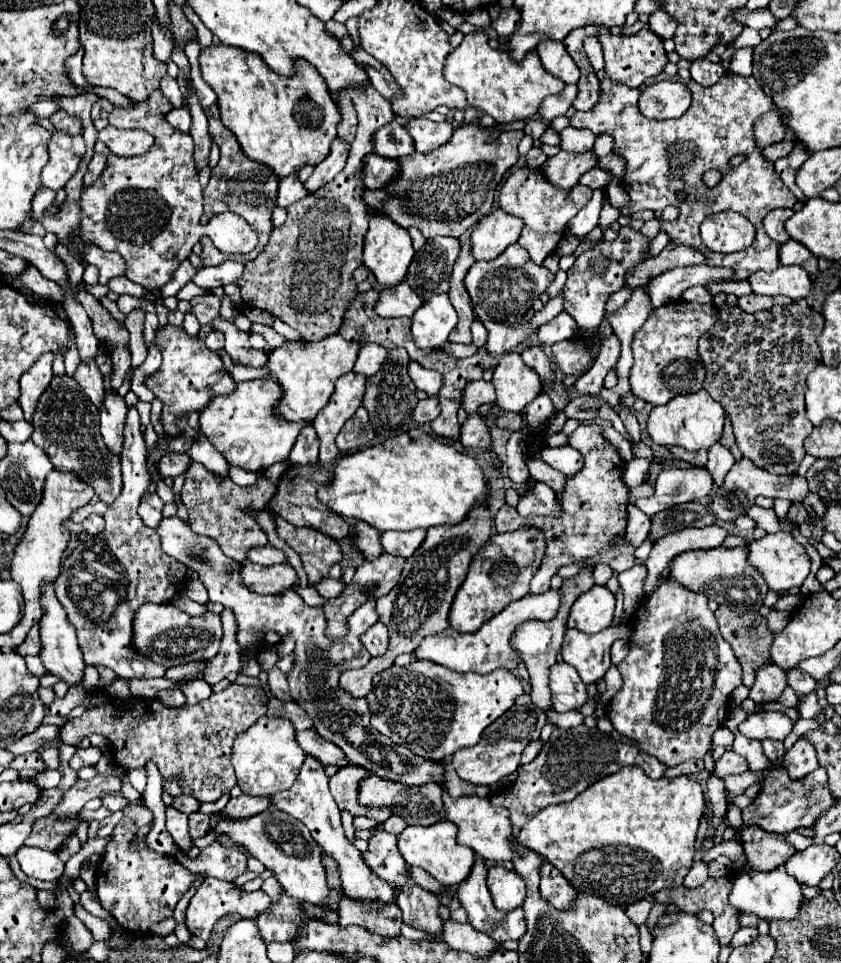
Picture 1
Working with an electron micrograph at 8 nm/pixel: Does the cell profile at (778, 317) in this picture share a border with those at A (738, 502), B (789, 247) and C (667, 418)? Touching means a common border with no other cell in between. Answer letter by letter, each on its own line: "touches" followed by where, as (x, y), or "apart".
A: touches (767, 470)
B: apart
C: touches (714, 399)

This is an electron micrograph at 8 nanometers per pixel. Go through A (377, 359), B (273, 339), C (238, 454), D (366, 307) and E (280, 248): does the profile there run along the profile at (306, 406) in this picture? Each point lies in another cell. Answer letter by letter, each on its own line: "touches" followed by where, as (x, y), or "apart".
A: touches (356, 357)
B: touches (277, 346)
C: touches (280, 400)
D: touches (349, 340)
E: touches (320, 338)

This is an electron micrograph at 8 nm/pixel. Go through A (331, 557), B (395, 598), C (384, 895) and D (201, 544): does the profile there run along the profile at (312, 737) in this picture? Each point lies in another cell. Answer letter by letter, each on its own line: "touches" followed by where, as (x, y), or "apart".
A: apart
B: apart
C: touches (316, 759)
D: touches (332, 742)

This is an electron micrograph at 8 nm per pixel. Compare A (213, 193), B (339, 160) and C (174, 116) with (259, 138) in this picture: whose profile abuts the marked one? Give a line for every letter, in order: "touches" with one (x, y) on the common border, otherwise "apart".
A: touches (241, 147)
B: touches (328, 152)
C: apart

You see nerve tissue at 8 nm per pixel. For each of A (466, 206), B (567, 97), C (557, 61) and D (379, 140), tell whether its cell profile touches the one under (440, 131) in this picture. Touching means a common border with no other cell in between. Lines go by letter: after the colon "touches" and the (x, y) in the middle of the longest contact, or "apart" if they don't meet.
A: touches (435, 147)
B: apart
C: apart
D: touches (410, 137)

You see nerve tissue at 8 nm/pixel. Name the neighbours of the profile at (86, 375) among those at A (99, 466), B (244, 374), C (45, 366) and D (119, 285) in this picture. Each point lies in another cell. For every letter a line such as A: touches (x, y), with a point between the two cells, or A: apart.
A: touches (85, 393)
B: apart
C: apart
D: apart

